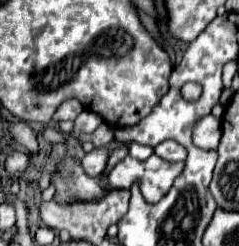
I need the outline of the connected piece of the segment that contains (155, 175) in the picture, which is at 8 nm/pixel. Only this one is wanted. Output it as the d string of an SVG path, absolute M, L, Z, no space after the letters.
M154 154L148 160L136 160L126 156L106 174L106 178L112 190L130 188L132 184L138 184L146 202L154 204L166 194L166 190L170 190L174 178L182 172L182 166L184 162L162 162L162 158Z

